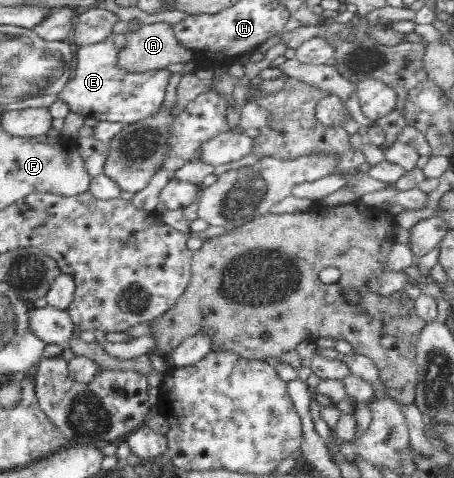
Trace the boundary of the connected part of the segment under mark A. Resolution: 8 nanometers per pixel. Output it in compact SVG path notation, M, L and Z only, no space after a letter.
M168 23L145 24L126 35L127 42L119 50L116 65L128 73L168 69L171 64L186 64L195 60L194 51L182 46L182 43L178 41L174 27Z

